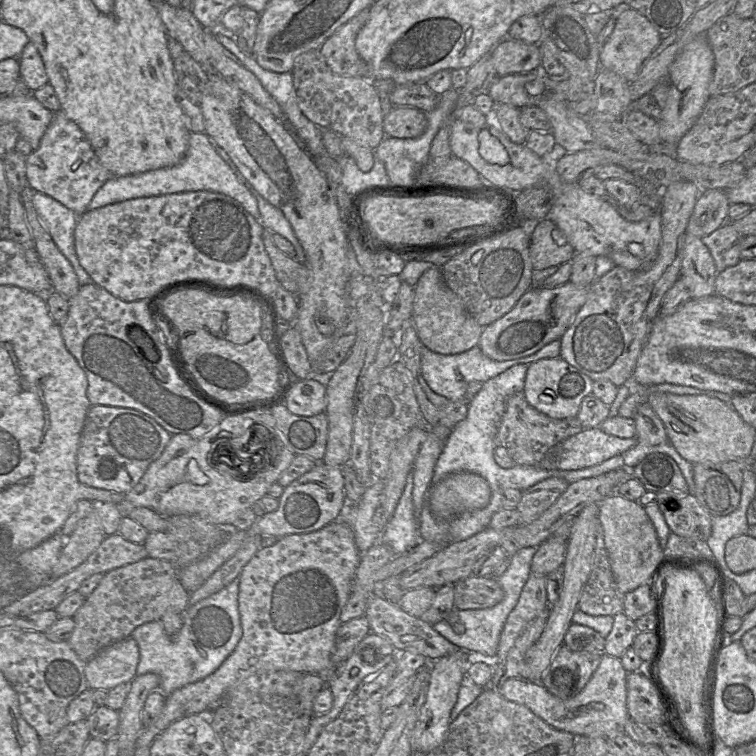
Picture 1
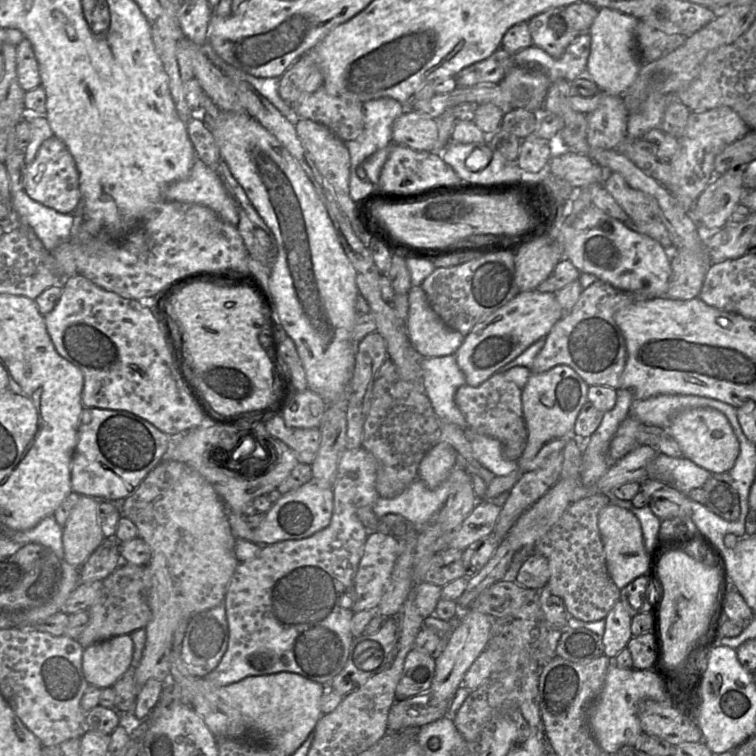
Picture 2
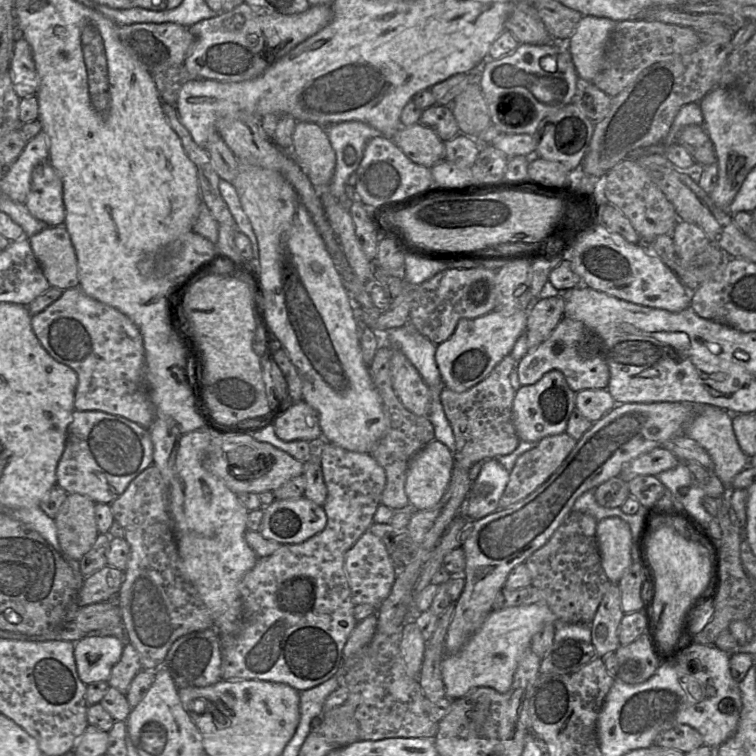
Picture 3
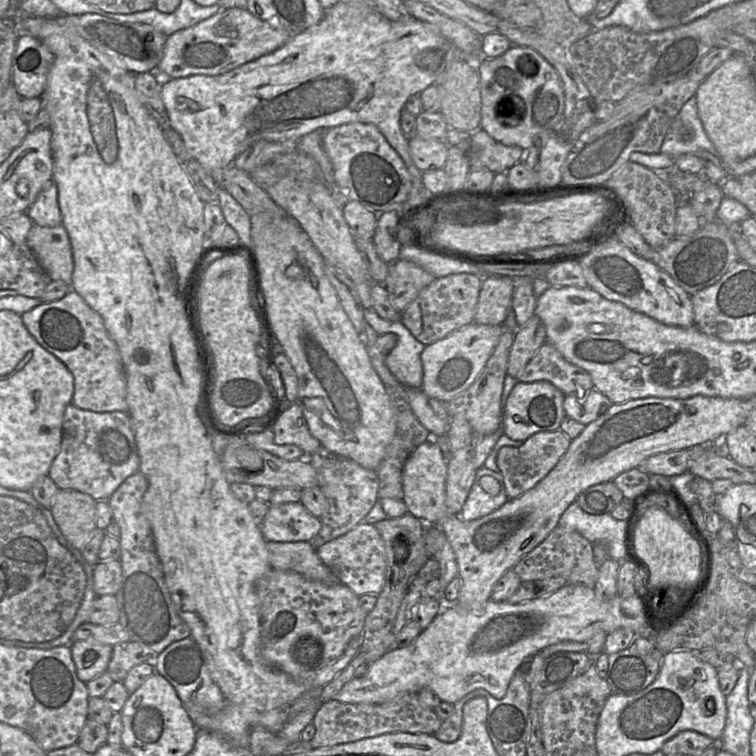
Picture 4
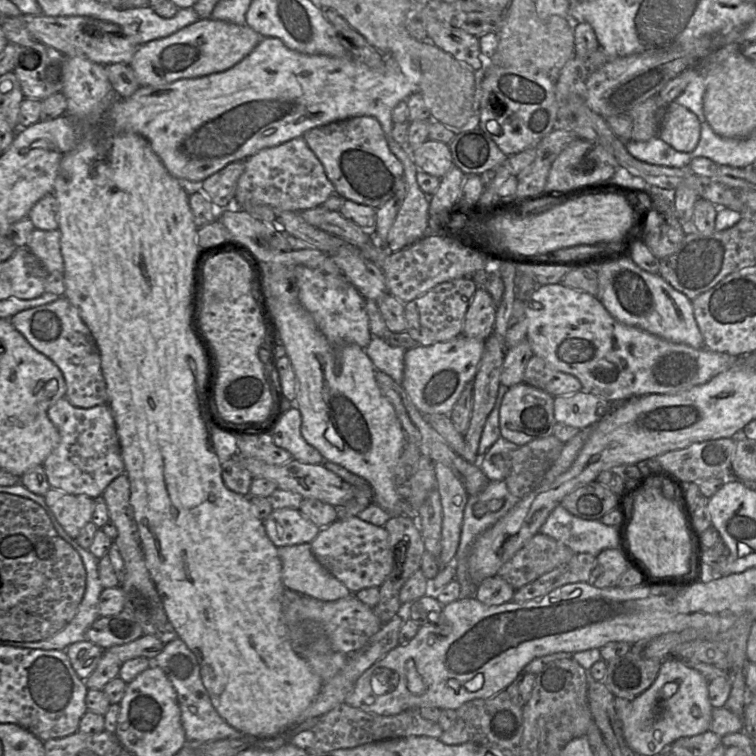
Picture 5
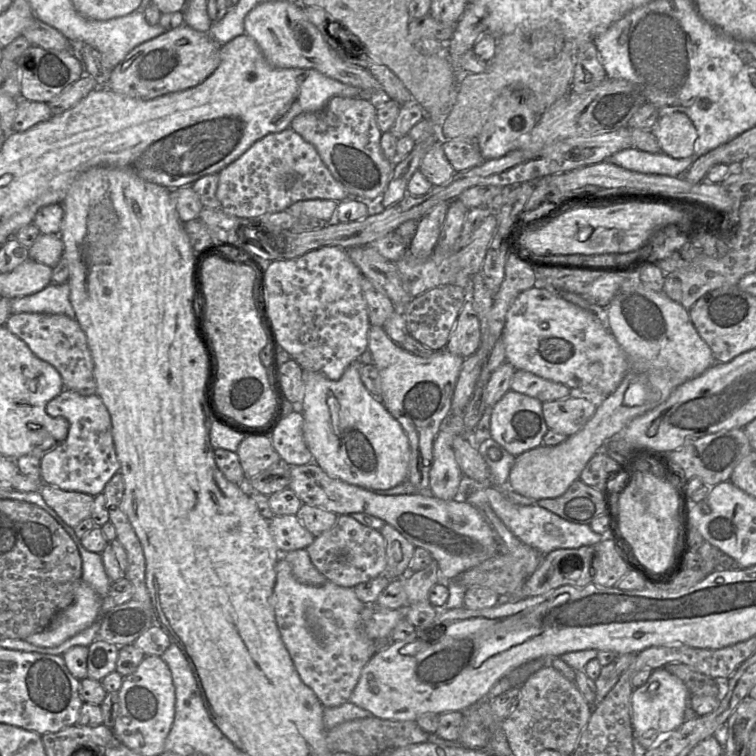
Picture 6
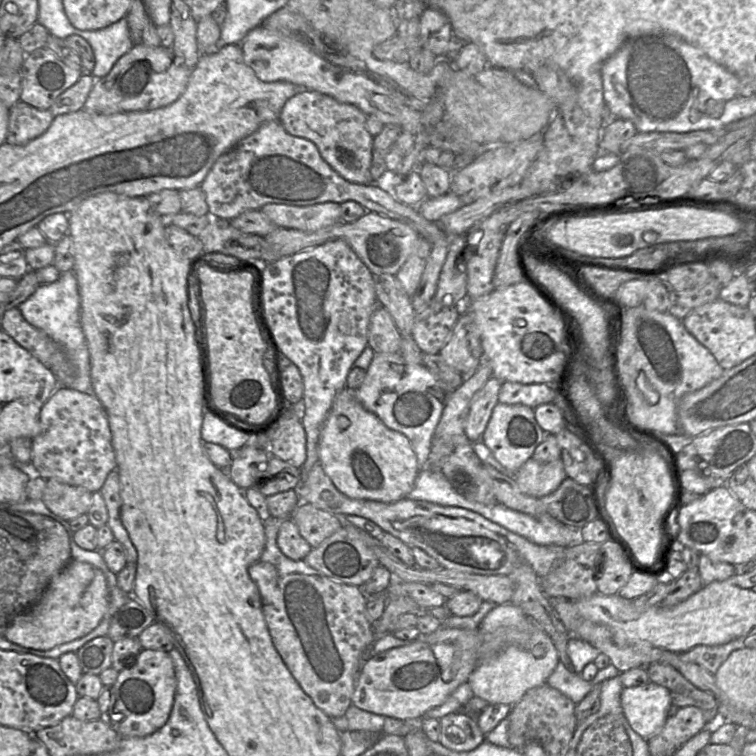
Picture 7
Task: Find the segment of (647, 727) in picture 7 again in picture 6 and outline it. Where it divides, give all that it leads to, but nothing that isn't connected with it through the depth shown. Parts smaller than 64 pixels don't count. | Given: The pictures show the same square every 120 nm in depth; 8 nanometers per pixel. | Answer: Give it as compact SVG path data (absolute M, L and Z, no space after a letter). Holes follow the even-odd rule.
M664 667L655 669L643 686L632 691L633 738L636 738L646 750L666 739L686 721L685 712L690 698L691 695L681 679L668 672Z

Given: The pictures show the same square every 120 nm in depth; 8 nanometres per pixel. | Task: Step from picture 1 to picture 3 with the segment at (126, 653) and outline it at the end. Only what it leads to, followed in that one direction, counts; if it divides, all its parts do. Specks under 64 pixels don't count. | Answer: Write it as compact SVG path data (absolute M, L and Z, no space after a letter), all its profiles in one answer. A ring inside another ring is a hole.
M90 634L75 643L74 659L80 680L89 685L108 681L113 666L120 660L124 640L113 635Z

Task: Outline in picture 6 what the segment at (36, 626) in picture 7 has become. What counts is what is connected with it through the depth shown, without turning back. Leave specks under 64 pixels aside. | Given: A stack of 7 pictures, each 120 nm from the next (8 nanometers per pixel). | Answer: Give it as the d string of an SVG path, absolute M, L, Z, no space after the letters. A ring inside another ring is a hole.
M81 581L73 603L57 613L43 631L34 633L25 640L35 646L56 647L98 620L100 606L101 597L91 586Z

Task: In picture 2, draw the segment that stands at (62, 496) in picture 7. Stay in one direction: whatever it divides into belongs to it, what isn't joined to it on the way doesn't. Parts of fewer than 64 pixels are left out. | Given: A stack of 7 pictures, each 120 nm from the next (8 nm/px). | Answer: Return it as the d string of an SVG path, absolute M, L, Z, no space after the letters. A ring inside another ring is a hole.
M80 496L62 527L64 559L73 567L81 567L105 539L98 519L98 503L92 497Z

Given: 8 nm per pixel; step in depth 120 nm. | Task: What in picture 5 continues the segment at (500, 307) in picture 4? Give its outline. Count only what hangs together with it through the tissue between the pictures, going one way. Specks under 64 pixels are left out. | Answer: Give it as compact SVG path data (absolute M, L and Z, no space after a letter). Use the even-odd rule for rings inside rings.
M477 287L464 317L461 334L486 340L493 332L496 305L483 287Z

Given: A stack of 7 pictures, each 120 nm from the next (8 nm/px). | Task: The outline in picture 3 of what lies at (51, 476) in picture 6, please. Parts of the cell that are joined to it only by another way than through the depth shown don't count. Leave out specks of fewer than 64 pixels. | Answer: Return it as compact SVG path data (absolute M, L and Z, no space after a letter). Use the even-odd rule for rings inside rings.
M74 410L72 413L71 422L68 426L65 448L56 468L57 478L56 485L63 488L67 492L67 494L78 493L89 497L94 503L105 503L110 505L116 498L118 498L126 490L129 483L144 469L152 465L152 463L153 444L148 429L119 415L113 415L102 411Z

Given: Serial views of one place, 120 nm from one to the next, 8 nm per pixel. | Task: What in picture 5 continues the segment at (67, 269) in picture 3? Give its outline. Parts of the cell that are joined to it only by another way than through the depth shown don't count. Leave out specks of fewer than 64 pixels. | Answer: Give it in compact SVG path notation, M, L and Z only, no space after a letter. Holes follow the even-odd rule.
M34 229L26 246L49 273L63 273L64 264L60 240L59 229L49 231Z

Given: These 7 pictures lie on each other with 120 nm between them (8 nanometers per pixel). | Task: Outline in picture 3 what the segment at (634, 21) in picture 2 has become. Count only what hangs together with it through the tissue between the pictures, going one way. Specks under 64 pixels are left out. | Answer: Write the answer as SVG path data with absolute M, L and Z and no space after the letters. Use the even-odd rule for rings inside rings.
M584 16L568 40L579 78L592 82L603 65L609 37L618 22L595 16Z

